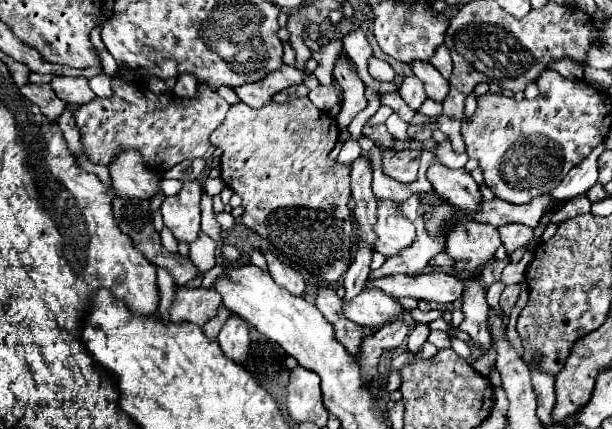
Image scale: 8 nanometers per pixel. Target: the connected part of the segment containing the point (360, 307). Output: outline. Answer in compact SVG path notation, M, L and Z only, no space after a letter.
M363 290L351 302L341 300L343 316L359 326L383 326L403 312L403 308L385 292Z

